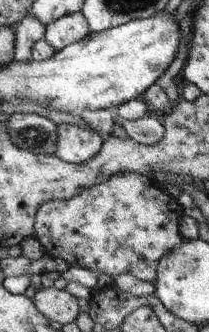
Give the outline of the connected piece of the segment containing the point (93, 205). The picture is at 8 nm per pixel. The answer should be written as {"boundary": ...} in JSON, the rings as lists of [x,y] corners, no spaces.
{"boundary":[[[133,171],[117,173],[112,178],[85,187],[72,199],[55,199],[45,203],[36,218],[35,237],[41,243],[44,255],[61,259],[69,266],[85,268],[111,278],[121,274],[133,275],[141,281],[154,283],[159,259],[177,245],[183,244],[179,235],[179,213],[182,207],[160,183],[150,176]]]}

